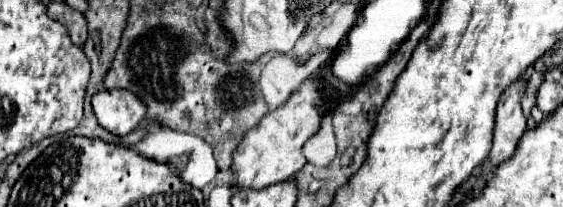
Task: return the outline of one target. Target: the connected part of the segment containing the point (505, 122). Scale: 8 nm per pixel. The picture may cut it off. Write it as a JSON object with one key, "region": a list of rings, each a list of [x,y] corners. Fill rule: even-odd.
{"region":[[[524,79],[514,81],[498,101],[496,109],[496,127],[494,127],[494,145],[488,161],[496,167],[502,161],[510,159],[516,151],[516,145],[526,131],[526,119],[522,117],[520,99],[524,97],[528,83]]]}

